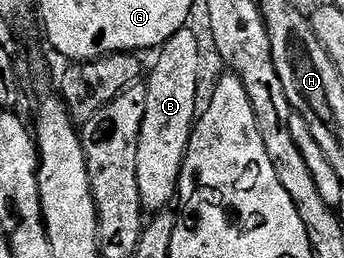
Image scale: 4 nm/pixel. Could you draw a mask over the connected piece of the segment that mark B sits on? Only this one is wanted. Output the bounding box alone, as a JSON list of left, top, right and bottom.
[138,26,200,212]

